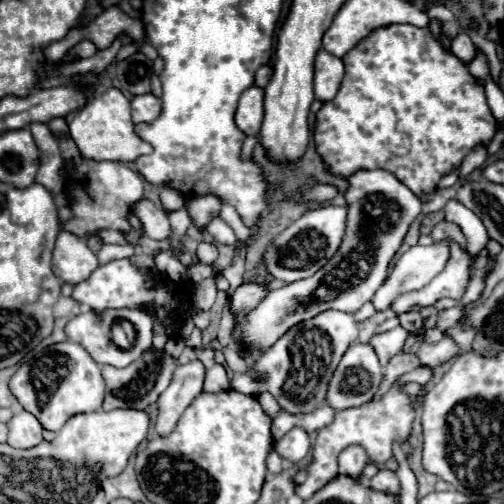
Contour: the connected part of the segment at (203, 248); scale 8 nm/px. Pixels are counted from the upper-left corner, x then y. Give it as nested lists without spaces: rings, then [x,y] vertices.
[[[200,243],[196,255],[202,263],[214,263],[218,259],[218,249],[214,243]]]

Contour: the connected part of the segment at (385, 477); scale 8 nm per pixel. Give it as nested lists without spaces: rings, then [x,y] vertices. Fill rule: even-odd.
[[[382,467],[372,479],[370,479],[370,487],[376,491],[386,491],[386,493],[398,493],[400,491],[400,481],[396,477],[396,473],[392,469]]]

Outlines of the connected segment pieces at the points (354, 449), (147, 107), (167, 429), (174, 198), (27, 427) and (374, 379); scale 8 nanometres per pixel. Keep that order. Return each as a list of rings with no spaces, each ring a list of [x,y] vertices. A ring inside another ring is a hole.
[[[360,445],[346,447],[346,449],[340,453],[340,459],[338,459],[340,473],[352,475],[352,477],[356,477],[356,479],[362,479],[362,469],[364,469],[366,463],[368,463],[368,453],[366,453],[364,447],[360,447]]]
[[[152,93],[138,95],[132,99],[132,121],[134,123],[150,123],[160,115],[160,111],[162,111],[162,103]]]
[[[190,361],[188,365],[176,367],[172,383],[158,397],[158,419],[154,427],[158,435],[170,435],[174,431],[180,415],[186,411],[192,399],[200,395],[204,373],[206,371],[200,361]]]
[[[164,187],[160,191],[160,199],[162,199],[162,207],[166,211],[174,211],[174,209],[180,209],[184,205],[184,197],[180,195],[180,191],[176,191],[172,187]]]
[[[20,411],[8,421],[8,445],[16,449],[32,449],[42,443],[42,425],[32,413]]]
[[[354,343],[338,363],[328,387],[326,401],[334,409],[364,405],[382,379],[382,367],[370,345]]]

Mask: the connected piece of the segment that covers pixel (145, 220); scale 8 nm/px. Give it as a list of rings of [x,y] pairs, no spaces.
[[[140,199],[138,203],[134,203],[132,207],[134,215],[140,219],[142,229],[148,237],[152,239],[166,239],[172,231],[170,231],[170,223],[168,223],[168,215],[162,207],[154,205],[150,199]]]

